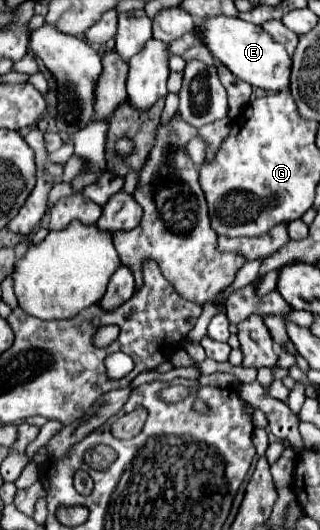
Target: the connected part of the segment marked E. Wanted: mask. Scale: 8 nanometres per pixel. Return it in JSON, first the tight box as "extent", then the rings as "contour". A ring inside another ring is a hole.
{"extent":[199,17,291,91],"contour":[[[209,17],[199,21],[199,33],[207,49],[213,53],[217,61],[221,61],[233,75],[251,83],[253,87],[267,91],[283,91],[289,89],[291,75],[291,57],[281,43],[277,43],[269,33],[265,33],[259,25],[241,21],[237,17]]]}

